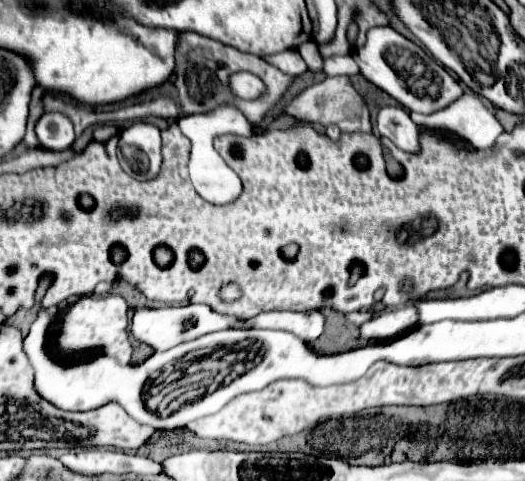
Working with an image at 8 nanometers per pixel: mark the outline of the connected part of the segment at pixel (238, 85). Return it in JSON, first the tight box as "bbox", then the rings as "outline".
{"bbox":[232,72,266,100],"outline":[[[240,72],[240,74],[232,76],[232,92],[238,98],[244,98],[245,100],[259,98],[266,92],[264,88],[266,88],[266,84],[254,74]]]}

